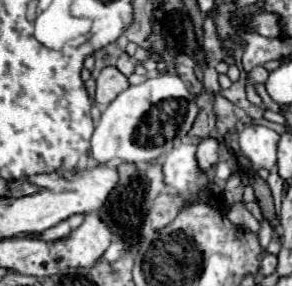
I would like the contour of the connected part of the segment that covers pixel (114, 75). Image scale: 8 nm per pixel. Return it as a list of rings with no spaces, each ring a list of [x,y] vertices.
[[[107,66],[101,70],[99,78],[97,78],[97,90],[95,90],[95,102],[105,108],[111,100],[115,100],[115,96],[123,90],[129,88],[127,78],[113,66]]]

